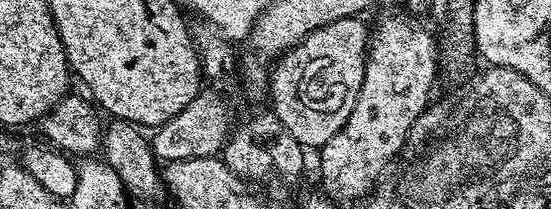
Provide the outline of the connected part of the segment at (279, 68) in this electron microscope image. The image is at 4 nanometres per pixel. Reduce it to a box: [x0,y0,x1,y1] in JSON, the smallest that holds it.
[268,18,371,149]

